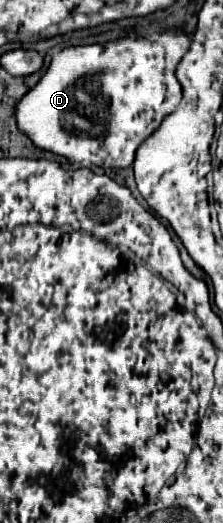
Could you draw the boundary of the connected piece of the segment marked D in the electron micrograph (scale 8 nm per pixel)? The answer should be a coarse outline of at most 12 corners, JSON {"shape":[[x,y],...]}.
{"shape":[[179,31],[57,53],[17,125],[131,167],[181,101]]}

